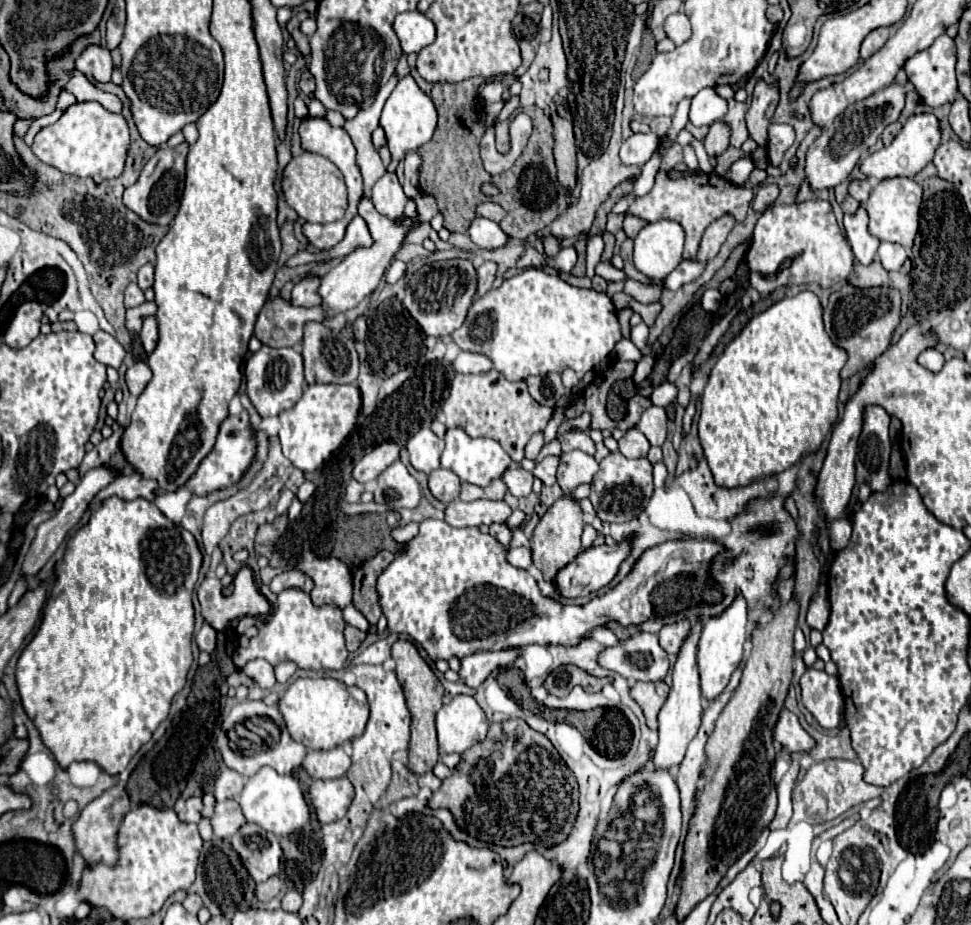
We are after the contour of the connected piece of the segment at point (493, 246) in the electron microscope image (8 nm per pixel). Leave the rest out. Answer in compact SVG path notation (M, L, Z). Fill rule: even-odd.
M476 218L468 230L472 234L472 242L482 250L498 250L508 244L508 234L492 220Z

